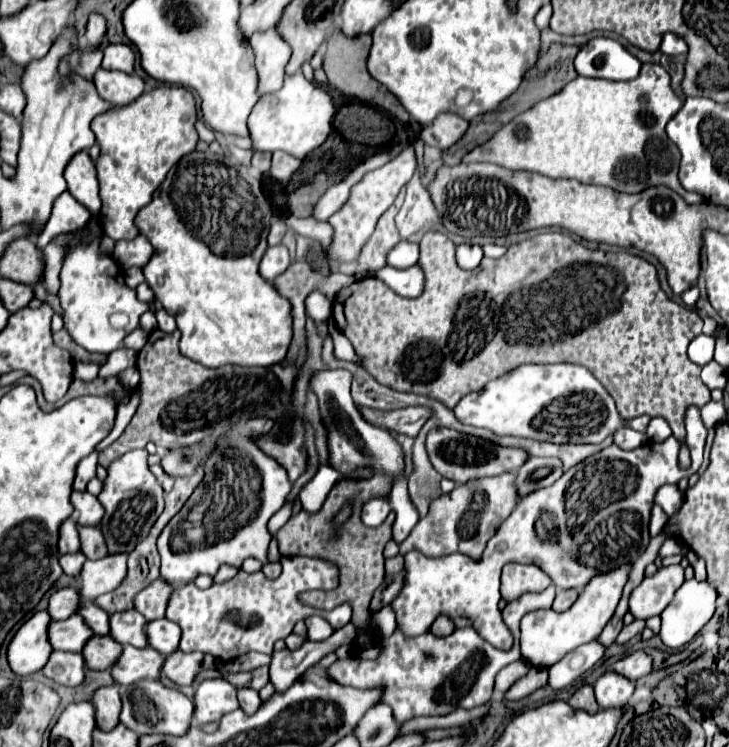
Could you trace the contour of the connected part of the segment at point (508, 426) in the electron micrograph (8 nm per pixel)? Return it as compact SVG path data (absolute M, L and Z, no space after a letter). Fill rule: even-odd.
M572 363L522 365L490 381L482 391L462 397L454 415L464 425L482 427L496 435L514 435L548 443L602 443L620 427L646 431L650 423L648 415L628 421L620 419L604 385L586 367ZM608 419L614 419L614 423Z

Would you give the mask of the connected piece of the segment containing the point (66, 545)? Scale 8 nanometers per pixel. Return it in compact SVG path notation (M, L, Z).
M70 515L60 525L60 537L58 537L58 551L64 555L66 551L80 551L78 547L78 533L76 533L76 517Z

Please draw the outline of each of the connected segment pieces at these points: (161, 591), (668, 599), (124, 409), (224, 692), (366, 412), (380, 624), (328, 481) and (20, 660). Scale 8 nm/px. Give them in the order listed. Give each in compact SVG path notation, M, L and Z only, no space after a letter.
M156 579L136 595L134 607L144 619L162 619L166 613L166 595L170 595L170 585Z
M680 565L660 567L656 575L646 577L630 595L630 611L636 619L660 615L672 603L674 593L684 583L684 569Z
M128 389L128 393L126 393L126 397L122 399L122 403L118 405L118 411L116 411L116 423L114 423L114 429L110 431L110 435L96 447L96 451L102 451L102 449L106 449L110 443L114 443L120 435L122 435L122 431L126 429L126 425L130 423L130 419L132 419L132 415L136 413L136 409L138 409L138 391L136 389Z
M204 679L194 691L194 721L200 725L220 721L222 715L238 709L236 689L224 679Z
M358 407L360 415L378 427L384 427L388 431L396 431L400 435L416 437L426 419L430 417L430 409L426 407L404 407L404 409L394 409L394 411L380 411L380 409L368 409L368 407Z
M382 607L374 619L376 619L376 631L382 637L389 637L397 627L395 613L392 613L390 607Z
M320 465L316 475L300 491L302 507L306 511L318 511L322 507L326 495L330 493L330 489L334 487L334 483L338 483L340 479L342 479L342 475L338 475L338 471L334 471L328 465Z
M36 611L22 627L14 633L12 641L8 643L8 665L10 669L20 675L32 675L46 665L50 657L50 643L46 639L46 627L50 623L50 615L46 611Z

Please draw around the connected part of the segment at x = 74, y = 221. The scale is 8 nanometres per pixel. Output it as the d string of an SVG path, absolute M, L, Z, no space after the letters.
M64 191L54 201L50 219L42 233L37 236L38 249L44 250L56 235L74 233L76 229L82 229L88 219L90 219L90 211L82 203L78 203L68 191Z

